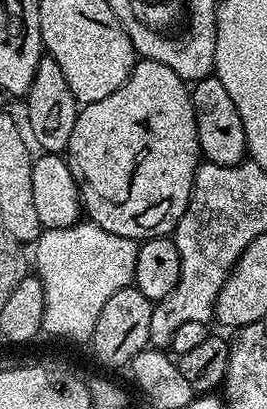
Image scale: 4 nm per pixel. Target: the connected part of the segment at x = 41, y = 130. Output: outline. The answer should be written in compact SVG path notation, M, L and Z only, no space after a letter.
M47 56L41 57L40 63L38 64L38 72L34 72L34 80L28 89L26 101L28 101L27 133L30 135L32 142L33 140L36 141L42 149L49 150L52 153L44 154L41 158L38 158L38 156L32 158L31 191L34 195L34 205L38 211L38 219L41 220L44 230L72 226L76 222L81 221L82 218L80 190L76 186L76 181L70 172L67 161L61 155L59 158L56 153L59 150L61 153L68 149L70 132L74 132L74 120L78 113L78 103L74 95L70 92L70 84L66 84L66 76L62 73L62 68L58 68L58 64L53 58Z

